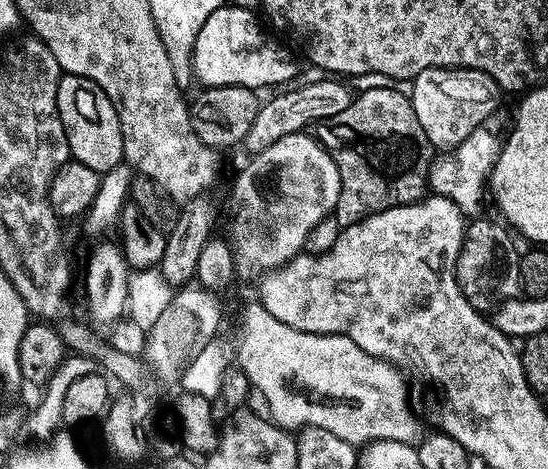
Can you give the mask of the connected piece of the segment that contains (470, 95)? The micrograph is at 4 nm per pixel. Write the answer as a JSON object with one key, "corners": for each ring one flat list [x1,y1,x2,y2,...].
{"corners":[[434,67,425,69,416,75,410,84,409,98,413,109,417,113,417,121,425,129,425,137,429,137,432,148,447,147,443,149,454,149,458,147,469,133,473,133,478,127,484,126,487,118,499,107,501,92,498,85,484,71,468,71,465,67]]}

